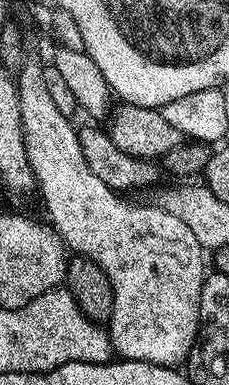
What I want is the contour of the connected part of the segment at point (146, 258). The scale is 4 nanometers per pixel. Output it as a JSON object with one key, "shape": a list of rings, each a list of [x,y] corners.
{"shape":[[[22,69],[16,75],[23,134],[27,160],[33,168],[36,189],[41,189],[41,198],[45,201],[45,210],[49,213],[48,221],[52,229],[57,231],[73,254],[95,260],[95,264],[99,264],[99,268],[107,272],[107,280],[111,280],[111,288],[115,292],[115,304],[107,323],[114,351],[130,362],[180,367],[188,359],[199,338],[199,300],[207,277],[207,258],[199,240],[195,240],[195,232],[191,232],[191,228],[187,228],[187,224],[183,224],[181,217],[174,214],[172,209],[136,206],[125,199],[128,197],[107,188],[107,184],[103,184],[103,180],[99,180],[99,176],[91,172],[83,156],[83,148],[77,135],[78,127],[72,126],[74,123],[71,119],[63,116],[63,112],[59,112],[59,108],[51,104],[51,96],[47,92],[41,70],[29,69]]]}

